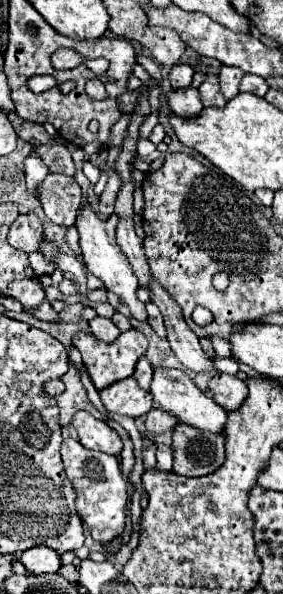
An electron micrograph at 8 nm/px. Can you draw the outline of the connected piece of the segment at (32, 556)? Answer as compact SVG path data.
M38 545L38 547L32 547L32 549L24 551L20 555L20 561L24 563L24 567L30 573L36 573L36 575L56 573L62 565L60 555L56 551L52 551L50 547L44 547L44 545Z

